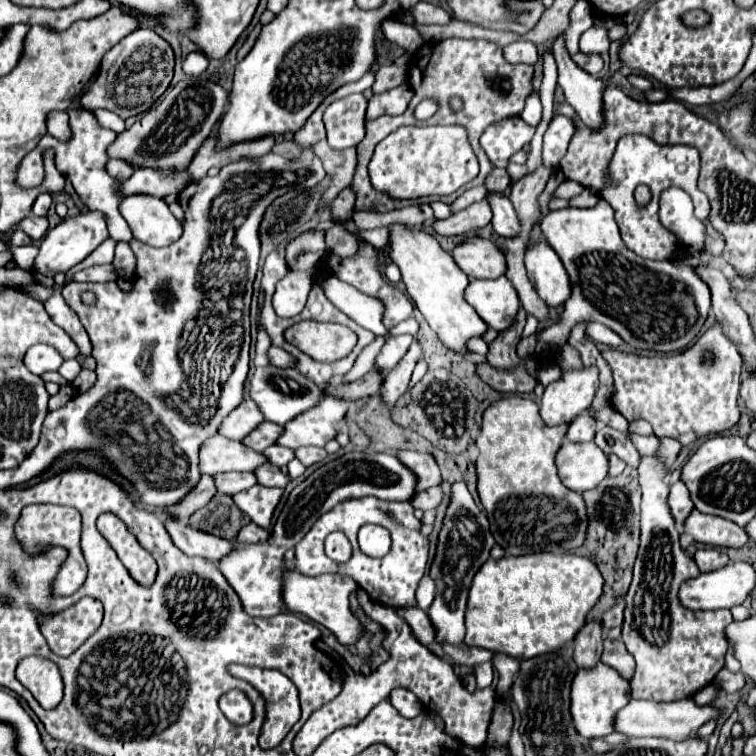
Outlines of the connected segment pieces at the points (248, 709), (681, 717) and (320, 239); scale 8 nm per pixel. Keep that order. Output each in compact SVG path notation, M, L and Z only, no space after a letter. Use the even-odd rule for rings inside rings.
M232 689L220 697L220 709L234 725L246 725L252 721L252 703L238 689Z
M690 697L684 701L672 703L656 703L656 701L638 701L632 699L624 709L620 709L614 717L614 731L624 733L626 737L668 737L680 741L700 729L708 719L718 719L718 711L712 705L698 707Z
M324 231L316 233L302 233L286 247L286 257L296 257L296 253L302 253L304 249L324 249Z

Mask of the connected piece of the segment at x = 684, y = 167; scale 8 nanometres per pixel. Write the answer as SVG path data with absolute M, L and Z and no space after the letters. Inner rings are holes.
M626 135L618 139L618 145L608 163L610 183L600 189L600 197L616 211L616 223L620 227L622 241L630 251L634 251L640 257L654 259L654 261L670 261L676 259L680 253L680 243L674 233L670 233L658 220L658 199L660 193L668 187L680 187L684 189L692 201L694 201L694 215L700 220L705 220L710 214L708 197L698 189L698 151L686 145L674 145L674 147L660 147L652 139L644 135ZM638 183L644 183L652 191L652 201L646 207L638 207L632 197L632 191Z

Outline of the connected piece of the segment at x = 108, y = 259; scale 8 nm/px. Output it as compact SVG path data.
M106 239L94 253L90 253L82 263L75 265L66 273L66 279L73 277L75 273L80 270L86 269L86 267L92 267L92 265L100 265L100 263L112 263L112 257L114 257L114 247L116 243L112 239Z

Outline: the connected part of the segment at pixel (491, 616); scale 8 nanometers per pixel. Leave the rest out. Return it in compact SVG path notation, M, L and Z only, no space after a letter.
M552 551L488 559L480 571L474 575L468 609L466 609L466 645L488 649L494 653L506 653L514 659L530 659L540 653L550 653L552 649L564 647L574 639L578 629L584 625L588 611L598 601L602 593L602 575L598 567L586 559L572 553L556 555Z

